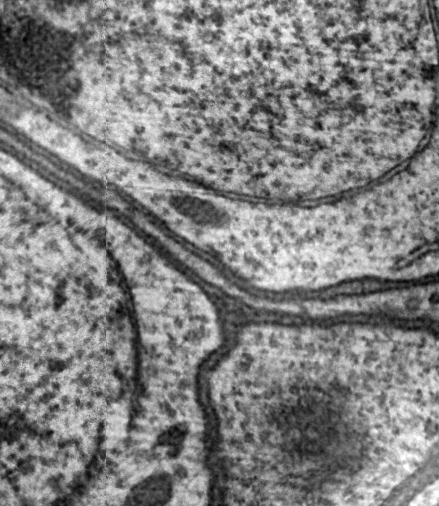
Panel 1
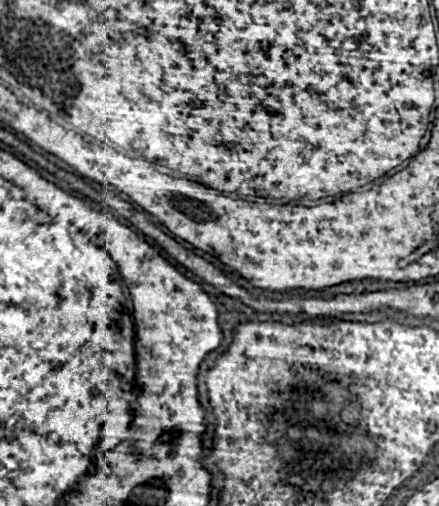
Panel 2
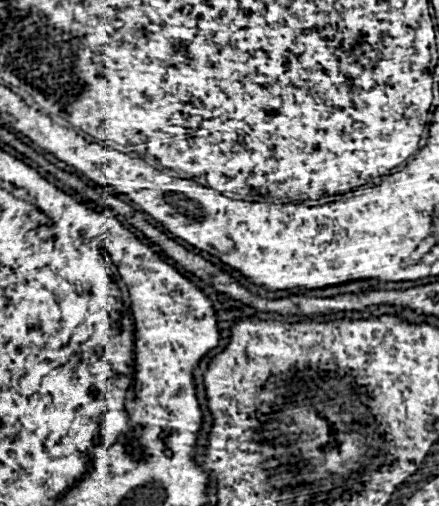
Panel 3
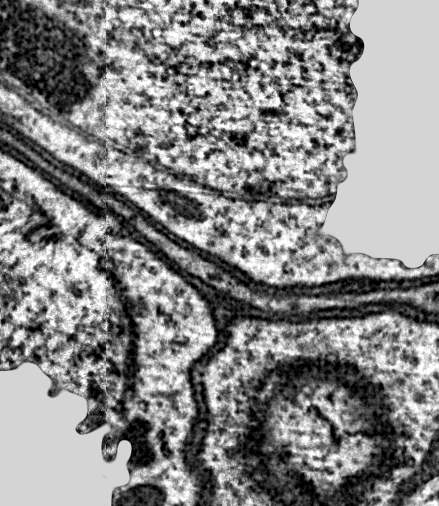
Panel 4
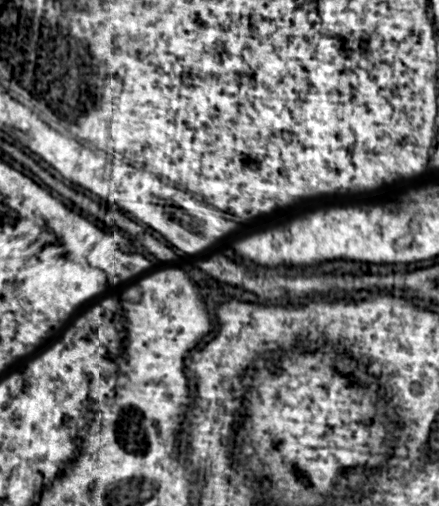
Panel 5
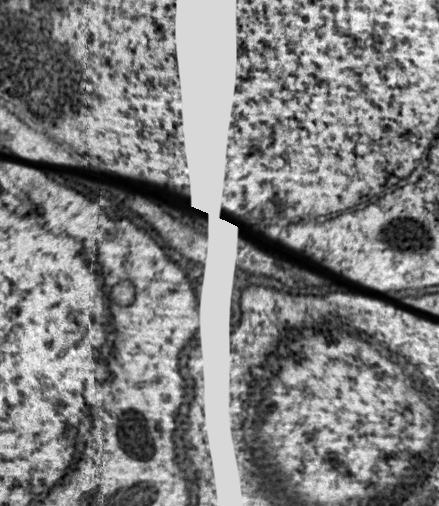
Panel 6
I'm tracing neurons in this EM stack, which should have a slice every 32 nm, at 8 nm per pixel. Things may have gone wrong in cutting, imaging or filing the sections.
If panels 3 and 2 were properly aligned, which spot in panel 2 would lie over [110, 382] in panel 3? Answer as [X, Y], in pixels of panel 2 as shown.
[110, 382]

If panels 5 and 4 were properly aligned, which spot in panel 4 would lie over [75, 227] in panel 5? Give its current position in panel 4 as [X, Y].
[66, 209]

